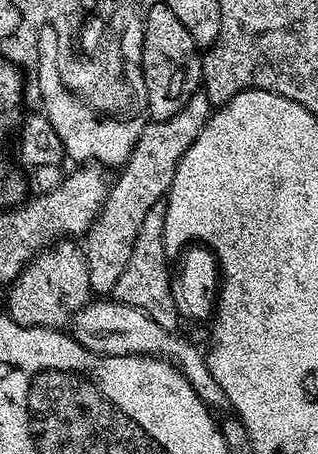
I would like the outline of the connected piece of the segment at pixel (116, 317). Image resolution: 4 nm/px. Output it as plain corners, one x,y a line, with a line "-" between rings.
91,299
74,314
68,329
74,340
95,353
111,353
120,357
165,355
182,370
192,391
196,391
196,395
211,410
218,411
221,405
227,404
224,391
220,391
220,383
216,383
216,379
212,379
212,371
208,371
205,352
201,348
198,350
192,342
177,337
179,334
175,330
160,327
156,319
152,319
136,307
113,299

